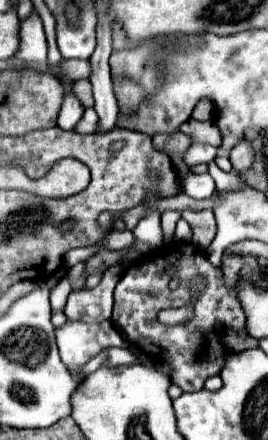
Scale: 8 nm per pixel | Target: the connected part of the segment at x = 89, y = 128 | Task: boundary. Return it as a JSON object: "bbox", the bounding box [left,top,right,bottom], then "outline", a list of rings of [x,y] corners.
{"bbox":[75,108,97,134],"outline":[[[95,108],[85,110],[85,114],[83,114],[83,118],[81,118],[81,122],[77,124],[75,130],[81,132],[81,134],[93,134],[97,130],[97,112],[95,112]]]}

